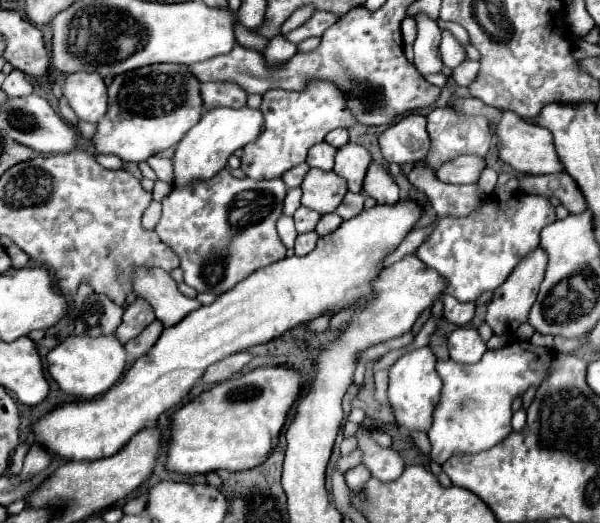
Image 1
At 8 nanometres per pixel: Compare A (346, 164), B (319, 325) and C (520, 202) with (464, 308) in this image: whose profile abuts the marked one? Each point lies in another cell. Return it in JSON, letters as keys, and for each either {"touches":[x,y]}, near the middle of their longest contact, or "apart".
{"A":"apart","B":"apart","C":{"touches":[458,299]}}

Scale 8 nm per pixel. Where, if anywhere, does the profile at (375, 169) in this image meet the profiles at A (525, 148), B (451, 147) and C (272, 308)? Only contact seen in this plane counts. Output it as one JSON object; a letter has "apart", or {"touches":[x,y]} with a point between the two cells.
{"A":"apart","B":"apart","C":{"touches":[389,203]}}

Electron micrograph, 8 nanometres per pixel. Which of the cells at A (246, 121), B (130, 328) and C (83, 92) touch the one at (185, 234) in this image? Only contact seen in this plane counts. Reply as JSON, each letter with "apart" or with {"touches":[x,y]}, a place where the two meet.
{"A":{"touches":[199,180]},"B":"apart","C":"apart"}

